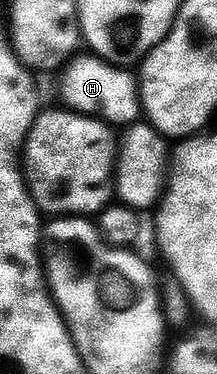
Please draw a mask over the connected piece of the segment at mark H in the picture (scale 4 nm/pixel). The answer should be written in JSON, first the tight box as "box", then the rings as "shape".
{"box":[60,56,142,128],"shape":[[[76,56],[63,71],[64,80],[60,84],[60,98],[65,107],[77,114],[88,114],[107,122],[113,128],[127,128],[139,123],[142,118],[140,105],[140,80],[131,69],[114,66],[103,58]]]}

